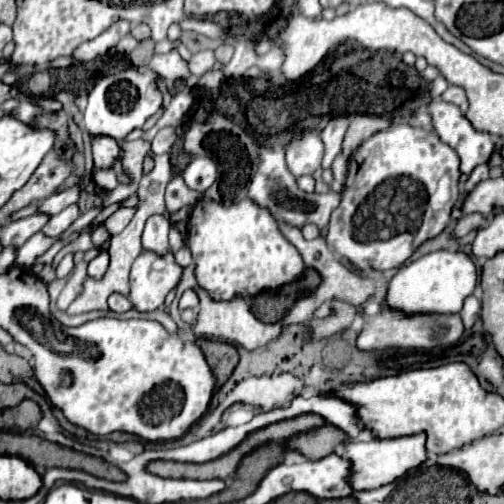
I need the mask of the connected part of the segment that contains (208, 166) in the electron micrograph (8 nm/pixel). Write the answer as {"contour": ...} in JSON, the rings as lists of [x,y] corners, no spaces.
{"contour":[[[194,157],[186,167],[182,179],[190,189],[204,193],[216,181],[216,163],[212,163],[212,159]]]}

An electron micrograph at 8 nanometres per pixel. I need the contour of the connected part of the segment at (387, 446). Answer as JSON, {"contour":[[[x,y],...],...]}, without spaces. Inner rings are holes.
{"contour":[[[410,435],[410,437],[398,437],[398,439],[374,439],[370,443],[348,443],[346,459],[352,461],[352,477],[350,485],[354,491],[370,491],[378,489],[382,485],[394,483],[396,479],[404,477],[410,469],[420,467],[426,461],[426,435]]]}

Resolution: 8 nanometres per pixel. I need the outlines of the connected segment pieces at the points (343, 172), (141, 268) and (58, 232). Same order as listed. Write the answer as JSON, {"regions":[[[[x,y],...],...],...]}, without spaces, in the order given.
{"regions":[[[[340,153],[334,163],[332,163],[332,171],[334,171],[334,181],[332,181],[332,189],[336,193],[340,193],[344,189],[344,179],[348,177],[348,161],[346,157]]],[[[142,253],[130,273],[130,303],[136,311],[148,313],[162,307],[166,295],[178,285],[182,267],[176,265],[172,253],[160,257],[156,253]]],[[[70,205],[70,207],[66,207],[64,211],[60,211],[58,215],[54,215],[54,217],[50,217],[50,221],[42,227],[42,233],[46,235],[46,237],[62,237],[62,233],[72,225],[72,221],[76,219],[80,215],[80,211],[78,211],[78,205]]]]}

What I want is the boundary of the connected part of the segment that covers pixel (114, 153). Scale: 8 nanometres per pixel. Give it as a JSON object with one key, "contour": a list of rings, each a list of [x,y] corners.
{"contour":[[[94,137],[92,157],[94,157],[96,171],[108,169],[108,167],[114,167],[114,163],[122,159],[122,147],[118,141],[114,141],[110,137]]]}

